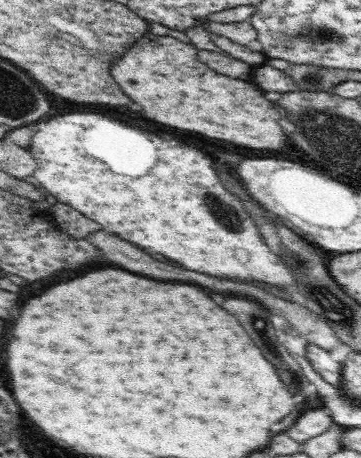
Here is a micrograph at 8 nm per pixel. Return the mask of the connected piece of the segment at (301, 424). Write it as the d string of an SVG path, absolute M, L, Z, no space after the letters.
M307 409L299 415L296 422L285 432L297 442L323 434L334 423L330 413L325 409Z

